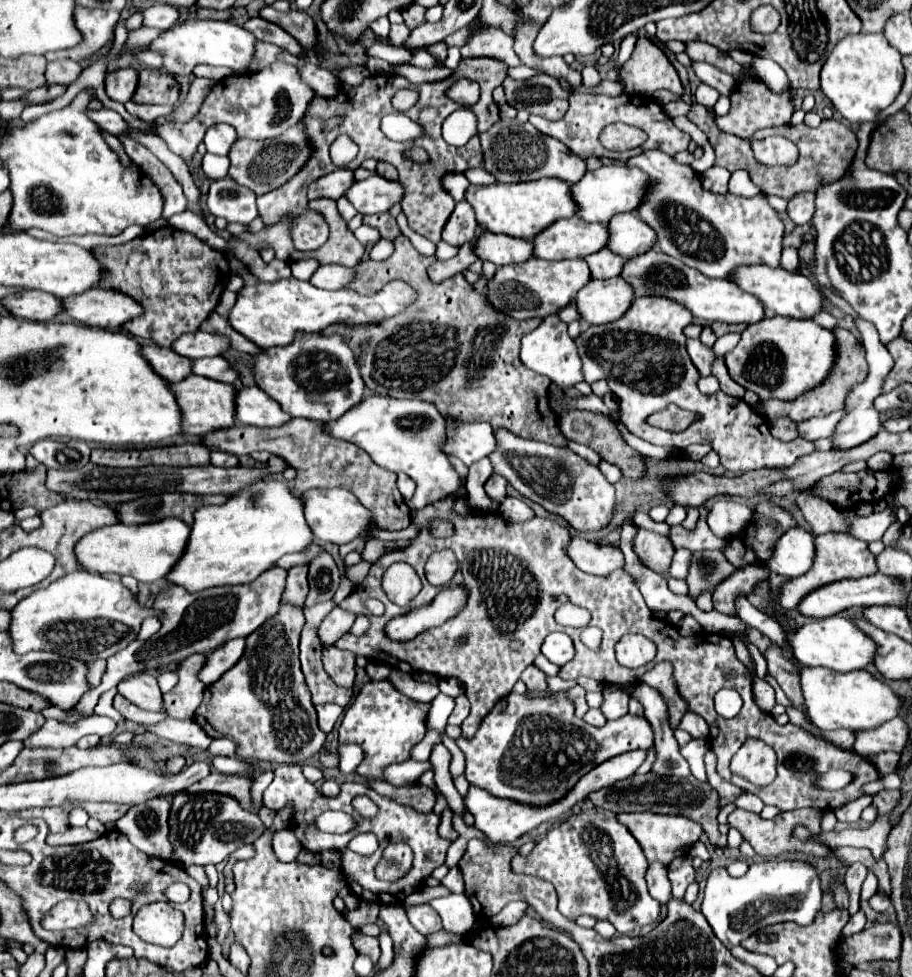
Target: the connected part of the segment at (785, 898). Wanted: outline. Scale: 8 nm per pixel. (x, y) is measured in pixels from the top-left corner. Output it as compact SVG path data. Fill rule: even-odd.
M759 860L749 866L743 878L731 878L725 868L715 868L707 878L701 912L715 936L731 950L763 926L777 922L797 922L807 926L821 908L821 886L811 864L793 860Z

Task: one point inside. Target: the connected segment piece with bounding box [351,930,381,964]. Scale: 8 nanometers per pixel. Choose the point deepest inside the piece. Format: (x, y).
(364, 944)

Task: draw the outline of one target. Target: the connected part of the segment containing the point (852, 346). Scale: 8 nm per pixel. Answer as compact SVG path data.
M837 328L833 332L835 332L835 338L839 340L839 364L835 364L835 372L831 372L831 376L827 378L827 384L821 384L819 388L815 388L815 392L805 392L803 396L799 396L799 400L793 400L793 402L781 402L781 400L763 402L763 414L769 422L775 418L781 418L781 416L787 416L795 422L805 422L805 420L815 418L815 416L827 416L827 414L843 408L847 392L855 384L865 380L865 376L869 372L867 360L865 360L865 350L857 344L857 340L851 332L847 332L843 328Z

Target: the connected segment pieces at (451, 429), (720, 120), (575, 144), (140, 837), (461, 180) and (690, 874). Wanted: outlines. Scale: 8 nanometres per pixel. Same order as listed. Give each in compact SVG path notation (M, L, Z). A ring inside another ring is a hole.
M447 420L447 444L443 446L445 454L455 454L467 466L473 462L487 458L495 452L497 440L491 424L475 422L475 424L459 424Z
M747 78L747 80L737 82L737 86L731 94L731 110L725 116L715 116L715 118L717 118L717 126L723 132L729 132L729 134L735 134L739 138L749 140L761 128L789 124L793 110L795 110L793 108L793 98L791 98L789 90L785 90L781 94L775 94L759 78Z
M571 94L569 98L569 110L567 114L557 120L557 122L549 122L545 118L539 116L529 116L529 122L541 132L547 134L551 138L557 138L559 142L563 142L573 154L579 154L581 158L589 158L589 156L597 156L597 158L629 158L635 156L643 150L651 150L657 148L669 156L673 156L675 152L687 150L689 144L689 134L681 132L679 128L675 128L675 124L671 122L671 118L663 112L663 106L653 102L651 98L643 98L643 96L633 96L633 94L621 94L621 96L585 96L585 94ZM615 122L623 122L623 124L635 124L637 128L645 130L647 134L647 142L643 142L639 148L635 150L627 150L627 152L609 152L607 148L601 146L599 142L599 132L607 126L607 124L615 124Z
M167 798L147 800L143 804L131 806L127 814L115 822L115 826L147 856L169 860L173 854L167 822L169 810L171 802Z
M463 174L445 176L443 178L443 186L447 188L447 192L451 192L451 196L455 198L455 202L463 202L465 200L465 190L469 188L469 180Z
M691 854L677 856L677 858L669 864L669 880L671 880L671 886L673 886L673 896L683 898L685 888L695 882L695 876L697 876L697 872L695 872L695 868L693 868L693 858L691 858Z

